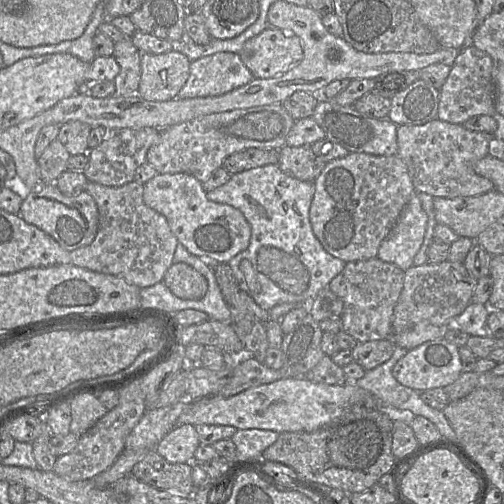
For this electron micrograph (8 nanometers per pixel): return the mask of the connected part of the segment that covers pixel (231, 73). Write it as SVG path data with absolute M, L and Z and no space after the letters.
M218 52L191 61L190 75L177 98L218 96L254 78L238 53Z

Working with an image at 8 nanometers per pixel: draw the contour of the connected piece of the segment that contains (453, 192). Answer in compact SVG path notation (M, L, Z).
M438 118L397 129L398 156L406 163L417 193L426 193L433 198L457 198L479 196L494 190L492 181L474 170L474 164L489 155L489 144L494 135L471 131L462 124Z

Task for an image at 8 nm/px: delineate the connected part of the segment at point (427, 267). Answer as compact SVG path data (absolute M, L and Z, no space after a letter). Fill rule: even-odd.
M446 260L410 267L405 271L404 286L394 308L392 335L406 332L418 323L446 327L450 319L463 313L472 302L477 281L461 262Z

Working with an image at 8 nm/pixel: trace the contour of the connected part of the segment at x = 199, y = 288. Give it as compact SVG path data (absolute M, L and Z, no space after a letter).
M177 262L166 271L162 282L178 298L200 300L207 293L207 279L192 266Z

